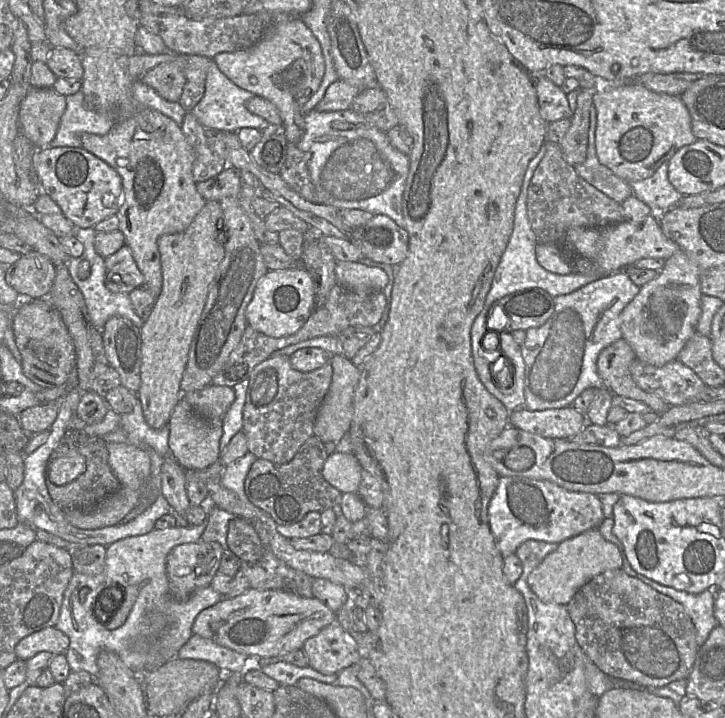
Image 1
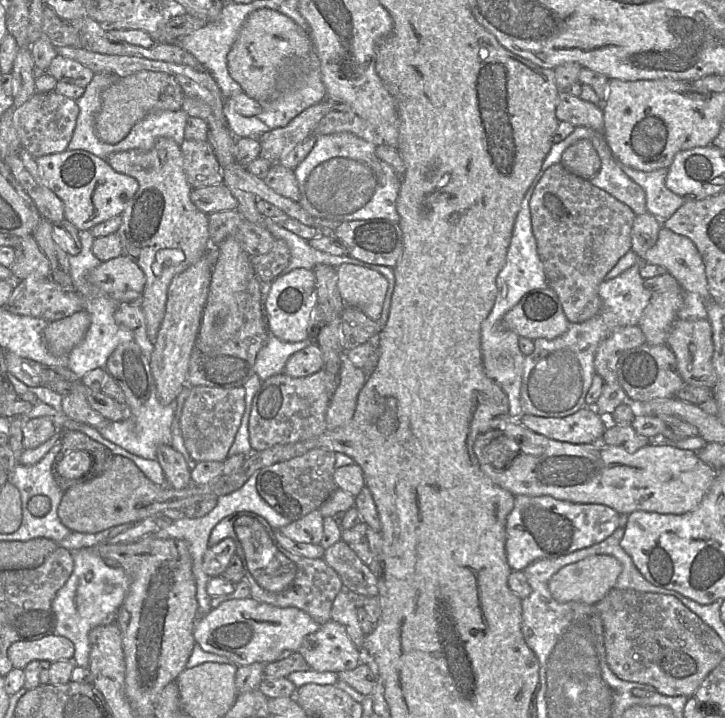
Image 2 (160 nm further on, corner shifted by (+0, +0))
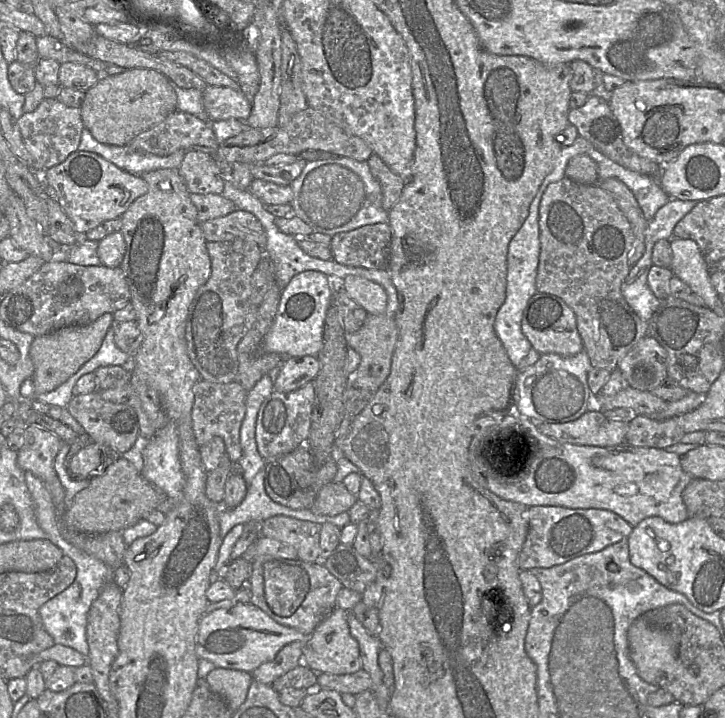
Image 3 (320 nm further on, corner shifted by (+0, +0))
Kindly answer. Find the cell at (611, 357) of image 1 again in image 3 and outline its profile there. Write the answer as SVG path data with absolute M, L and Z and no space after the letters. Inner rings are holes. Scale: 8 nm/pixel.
M567 177L551 183L546 188L539 205L539 239L540 256L536 277L536 288L538 293L548 293L561 298L575 313L578 332L582 338L583 346L587 352L592 367L606 369L610 372L618 367L619 361L645 336L647 336L648 321L638 317L633 309L628 305L621 293L621 286L627 278L629 265L629 252L634 243L634 234L631 225L624 214L617 206L612 196L602 189L598 184L579 184Z

